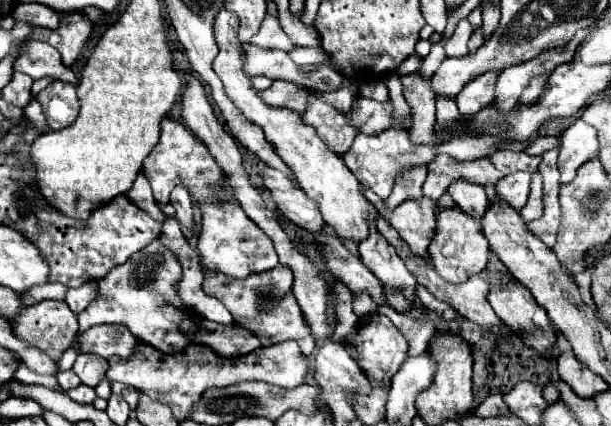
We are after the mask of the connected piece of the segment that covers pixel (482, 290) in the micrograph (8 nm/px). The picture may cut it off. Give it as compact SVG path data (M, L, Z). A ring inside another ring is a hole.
M377 212L377 218L375 218L375 226L377 226L377 230L385 236L385 240L389 240L389 244L395 246L397 254L403 258L405 266L413 272L413 276L417 278L417 282L419 282L421 286L425 286L435 298L451 304L461 316L465 316L467 320L471 320L471 322L475 322L475 324L479 324L479 326L483 326L483 328L487 328L487 326L499 326L499 324L501 324L501 318L495 316L493 308L491 308L491 306L487 304L487 300L485 300L485 294L487 294L487 276L485 276L483 272L481 272L481 274L471 274L463 284L451 284L451 282L443 280L443 278L435 272L435 268L433 268L433 264L431 264L429 260L415 256L415 254L407 248L407 244L403 244L401 236L389 226L389 222L385 220L385 216L379 214L379 212Z

